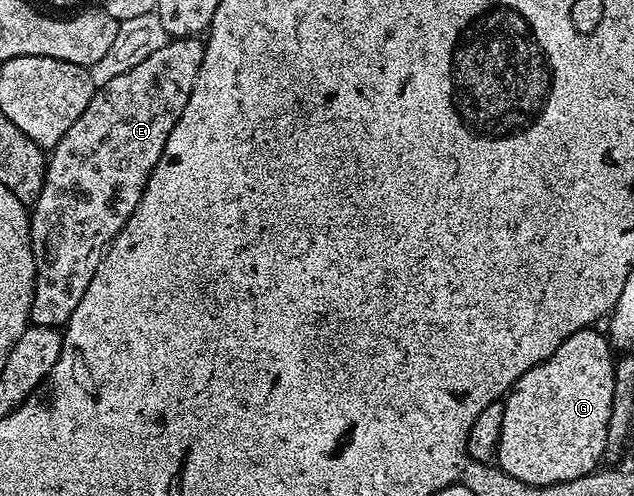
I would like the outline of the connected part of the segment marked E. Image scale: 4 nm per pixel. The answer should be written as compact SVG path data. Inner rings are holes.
M169 39L168 44L148 58L142 58L132 69L95 89L90 106L82 110L78 122L74 122L51 149L44 169L44 185L40 197L31 205L28 221L36 267L32 324L60 328L67 324L70 314L74 314L74 306L82 302L82 294L86 294L86 286L90 286L98 262L112 245L112 239L124 229L130 214L134 214L146 190L146 182L154 166L158 166L158 158L162 158L170 130L174 130L174 122L178 122L182 110L186 110L186 101L190 98L190 90L194 90L194 78L198 78L203 57L203 39Z

